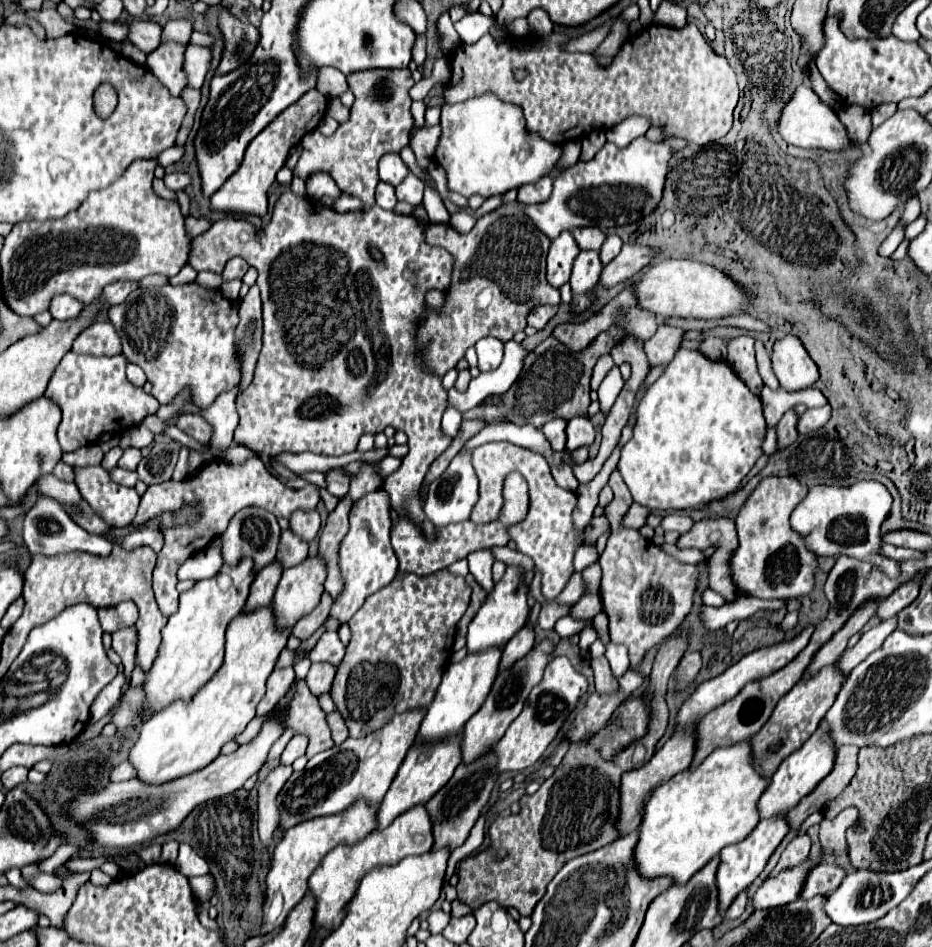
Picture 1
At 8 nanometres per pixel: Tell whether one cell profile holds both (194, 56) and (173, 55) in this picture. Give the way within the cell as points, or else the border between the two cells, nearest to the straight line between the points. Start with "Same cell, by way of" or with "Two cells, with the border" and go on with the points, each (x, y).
Two cells, with the border (186, 46), (186, 51), (184, 54), (184, 68), (188, 77), (188, 86)

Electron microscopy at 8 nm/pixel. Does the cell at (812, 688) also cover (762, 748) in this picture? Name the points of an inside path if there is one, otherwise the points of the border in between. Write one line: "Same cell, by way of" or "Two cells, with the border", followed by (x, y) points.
Same cell, by way of (791, 722)

